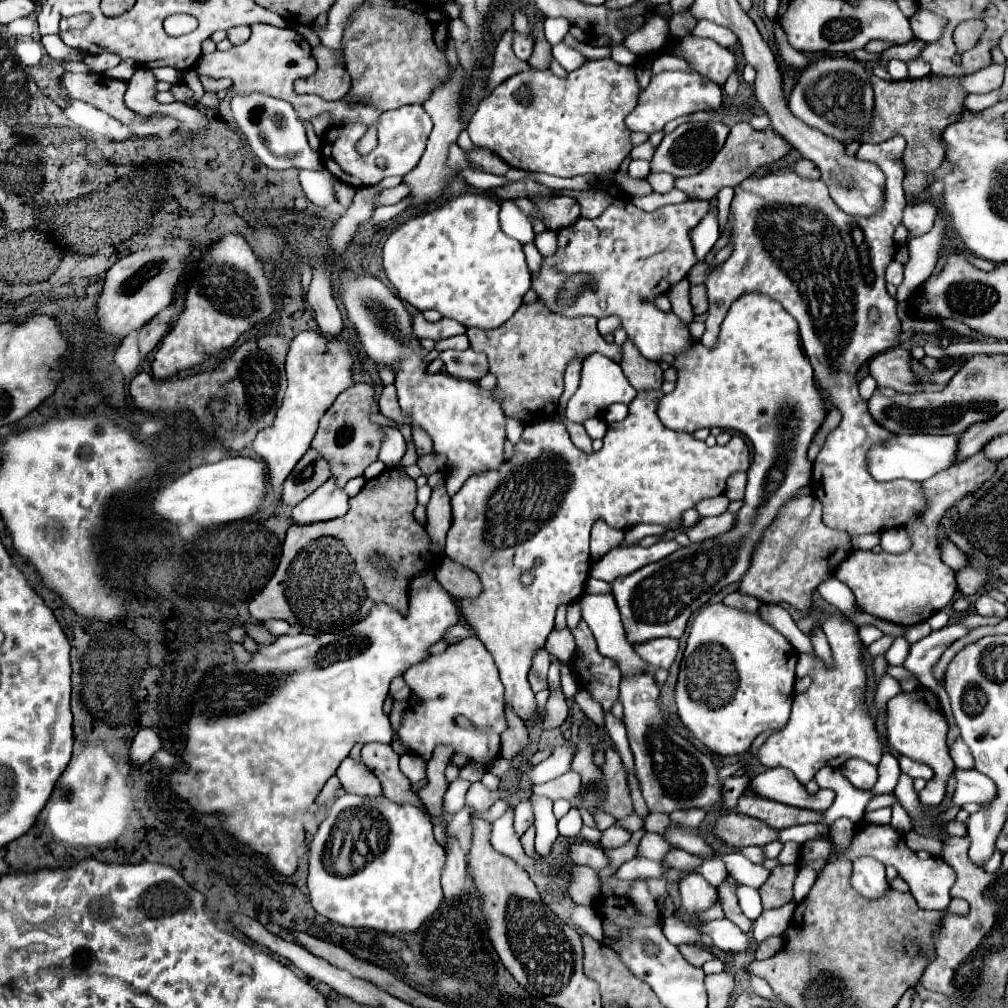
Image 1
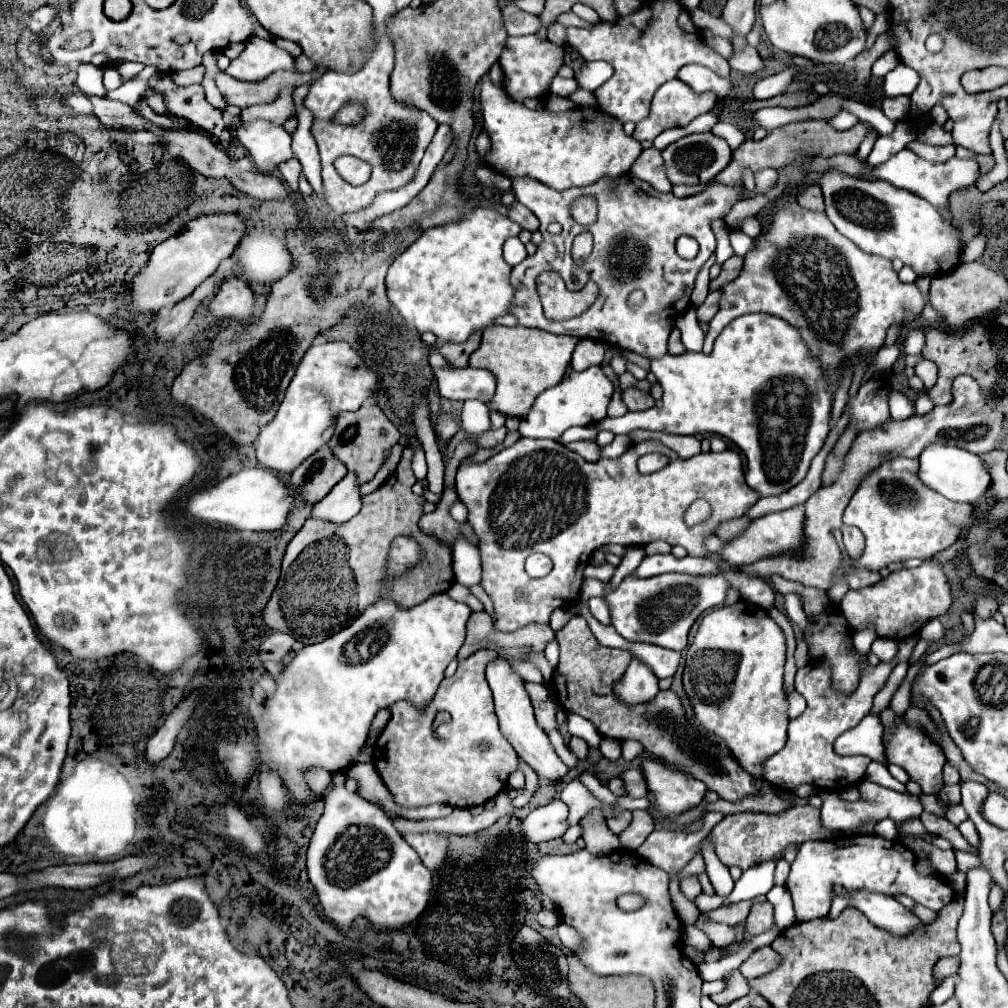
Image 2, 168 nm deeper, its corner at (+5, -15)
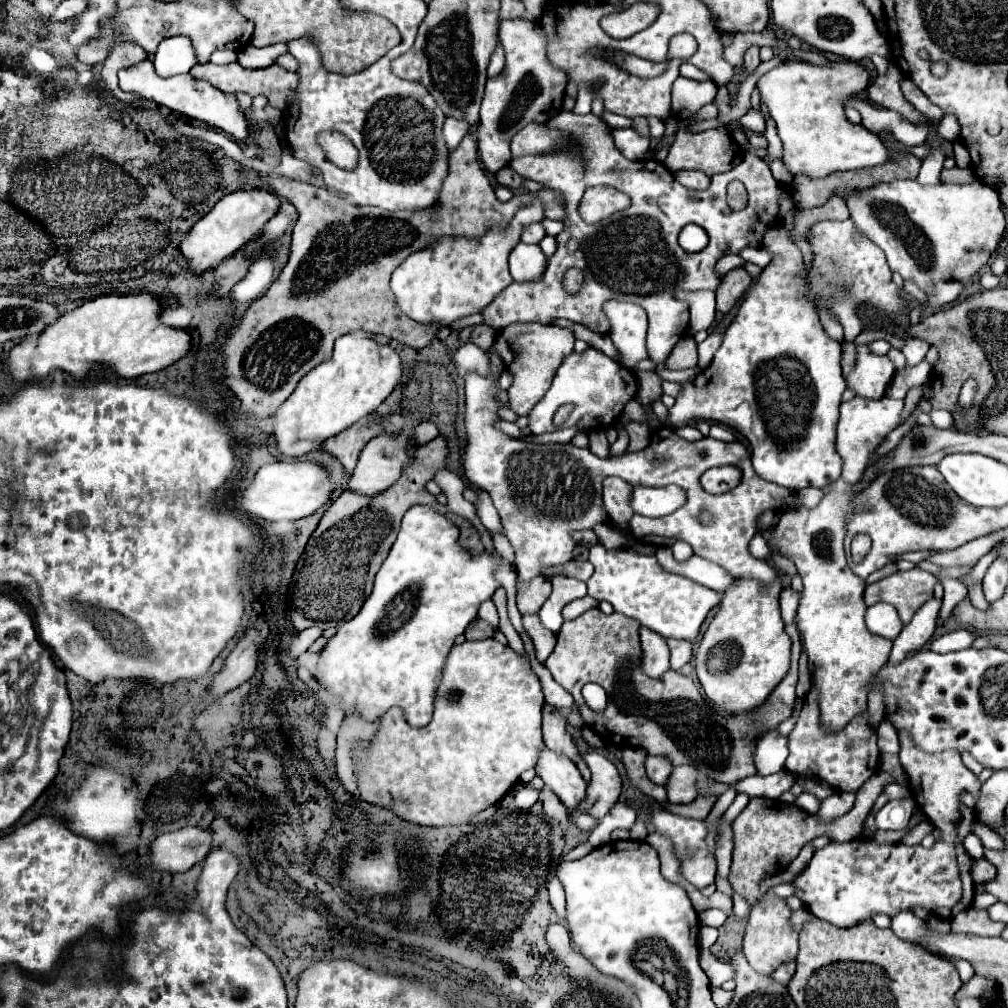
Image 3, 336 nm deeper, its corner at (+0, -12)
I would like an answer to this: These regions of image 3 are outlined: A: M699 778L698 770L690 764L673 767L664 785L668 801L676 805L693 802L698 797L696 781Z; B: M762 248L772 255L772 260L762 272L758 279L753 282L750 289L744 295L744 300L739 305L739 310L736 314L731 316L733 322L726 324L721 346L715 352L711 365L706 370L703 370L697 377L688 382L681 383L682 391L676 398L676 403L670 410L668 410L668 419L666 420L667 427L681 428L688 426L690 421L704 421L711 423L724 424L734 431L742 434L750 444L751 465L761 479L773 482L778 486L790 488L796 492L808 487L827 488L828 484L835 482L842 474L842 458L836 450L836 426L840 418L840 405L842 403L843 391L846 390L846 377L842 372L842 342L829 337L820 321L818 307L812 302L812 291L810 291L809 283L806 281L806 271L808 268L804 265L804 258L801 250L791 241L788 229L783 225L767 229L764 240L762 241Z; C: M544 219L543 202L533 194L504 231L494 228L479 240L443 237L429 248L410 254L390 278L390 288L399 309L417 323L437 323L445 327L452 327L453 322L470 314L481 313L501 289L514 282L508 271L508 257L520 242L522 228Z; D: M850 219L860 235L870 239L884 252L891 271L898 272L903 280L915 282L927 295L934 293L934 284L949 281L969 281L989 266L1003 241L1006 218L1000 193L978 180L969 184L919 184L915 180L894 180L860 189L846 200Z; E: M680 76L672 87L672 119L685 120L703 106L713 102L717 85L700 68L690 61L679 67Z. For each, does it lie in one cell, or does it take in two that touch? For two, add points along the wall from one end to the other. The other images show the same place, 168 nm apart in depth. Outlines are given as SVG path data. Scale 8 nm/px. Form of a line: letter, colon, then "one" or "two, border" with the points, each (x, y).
A: one
B: one
C: one
D: one
E: two, border (680, 75), (692, 79), (709, 80)

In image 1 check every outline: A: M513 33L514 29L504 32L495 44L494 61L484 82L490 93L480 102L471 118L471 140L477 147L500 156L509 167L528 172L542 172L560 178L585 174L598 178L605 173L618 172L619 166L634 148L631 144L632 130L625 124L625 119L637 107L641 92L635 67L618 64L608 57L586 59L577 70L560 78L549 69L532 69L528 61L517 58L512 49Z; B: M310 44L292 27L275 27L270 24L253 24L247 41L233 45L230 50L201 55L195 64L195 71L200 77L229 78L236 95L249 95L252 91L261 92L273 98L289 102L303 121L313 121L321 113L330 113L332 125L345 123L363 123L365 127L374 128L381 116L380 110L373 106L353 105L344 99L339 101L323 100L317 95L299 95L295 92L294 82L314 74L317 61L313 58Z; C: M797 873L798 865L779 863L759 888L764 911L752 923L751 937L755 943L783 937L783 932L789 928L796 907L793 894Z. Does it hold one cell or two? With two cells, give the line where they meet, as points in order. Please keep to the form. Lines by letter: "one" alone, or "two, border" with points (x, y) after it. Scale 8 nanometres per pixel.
A: two, border (531, 69), (511, 75), (490, 91)
B: one
C: two, border (792, 901), (778, 907), (764, 910)

